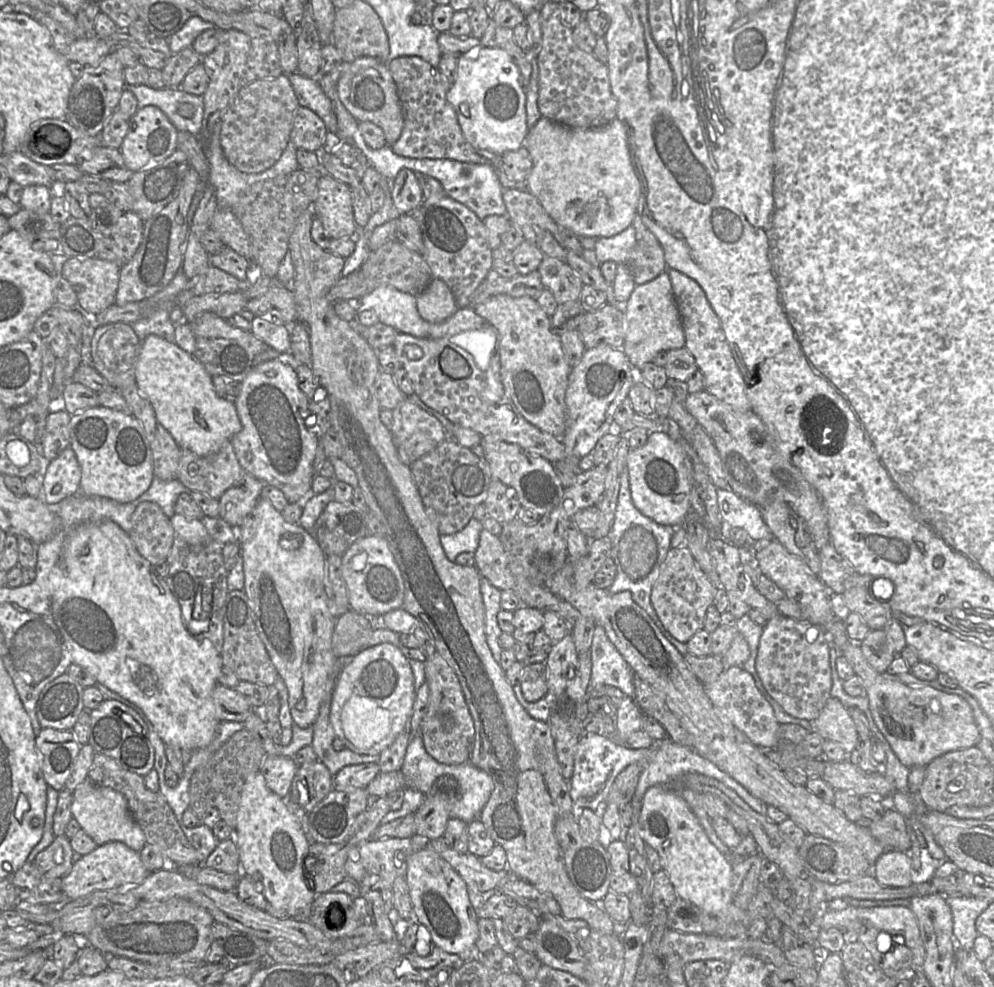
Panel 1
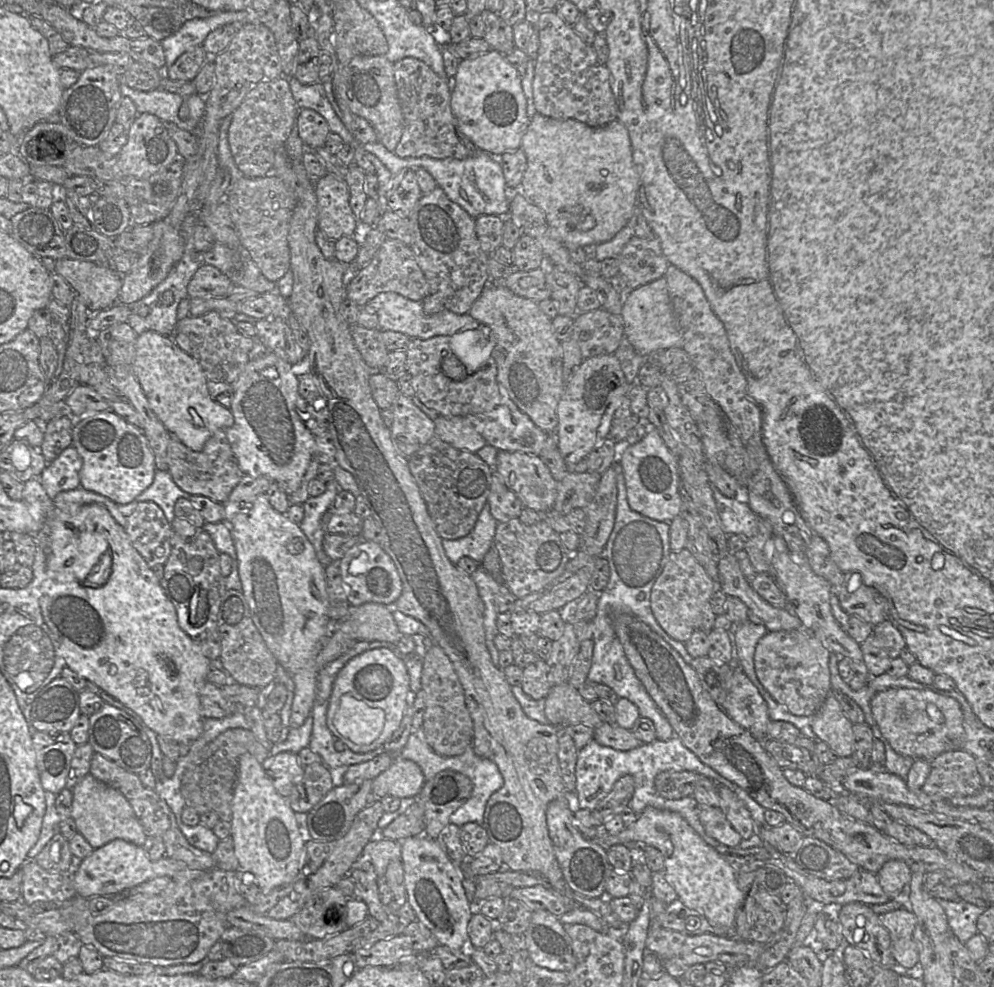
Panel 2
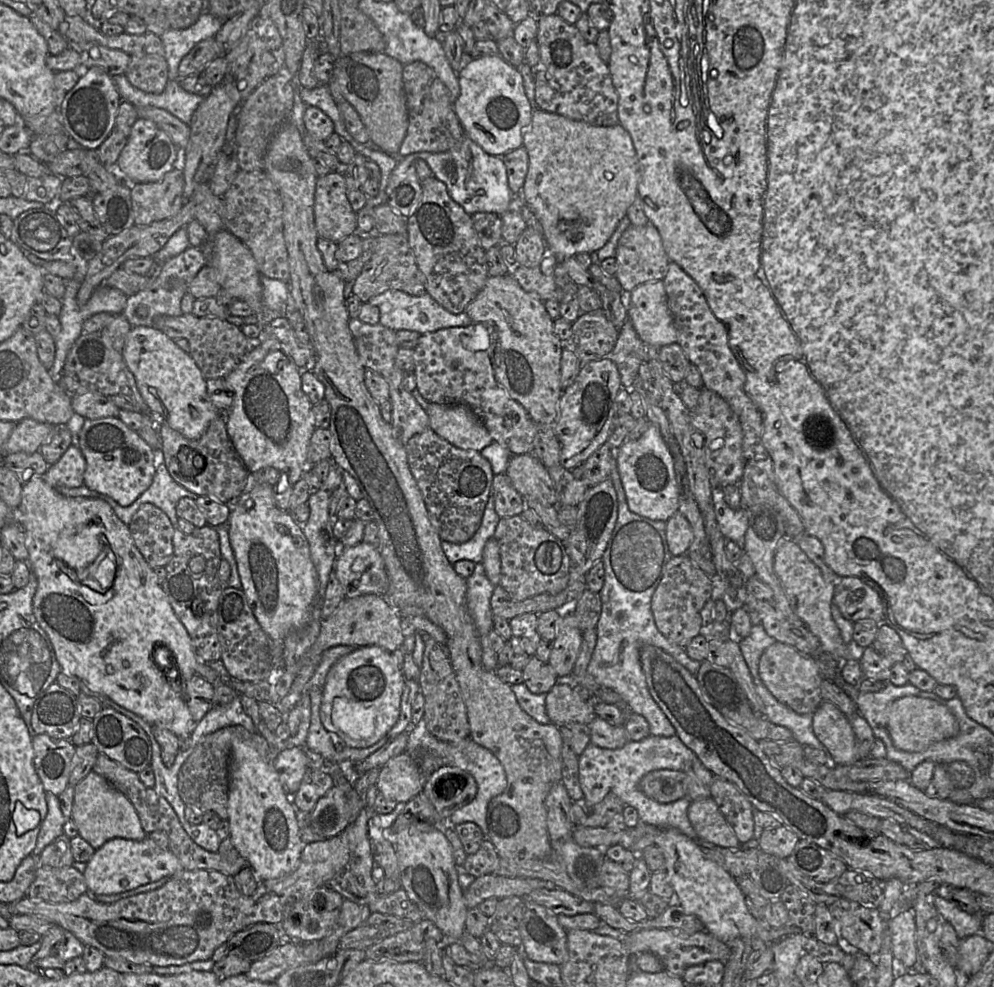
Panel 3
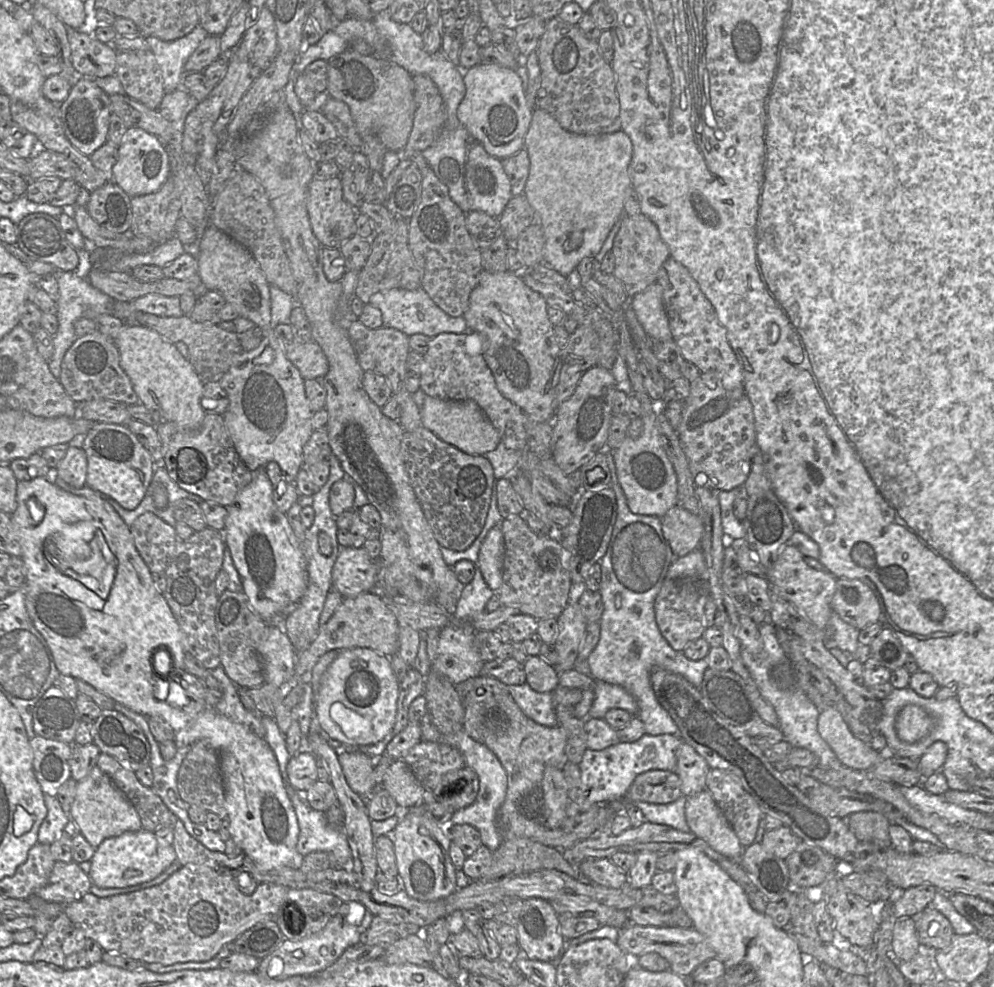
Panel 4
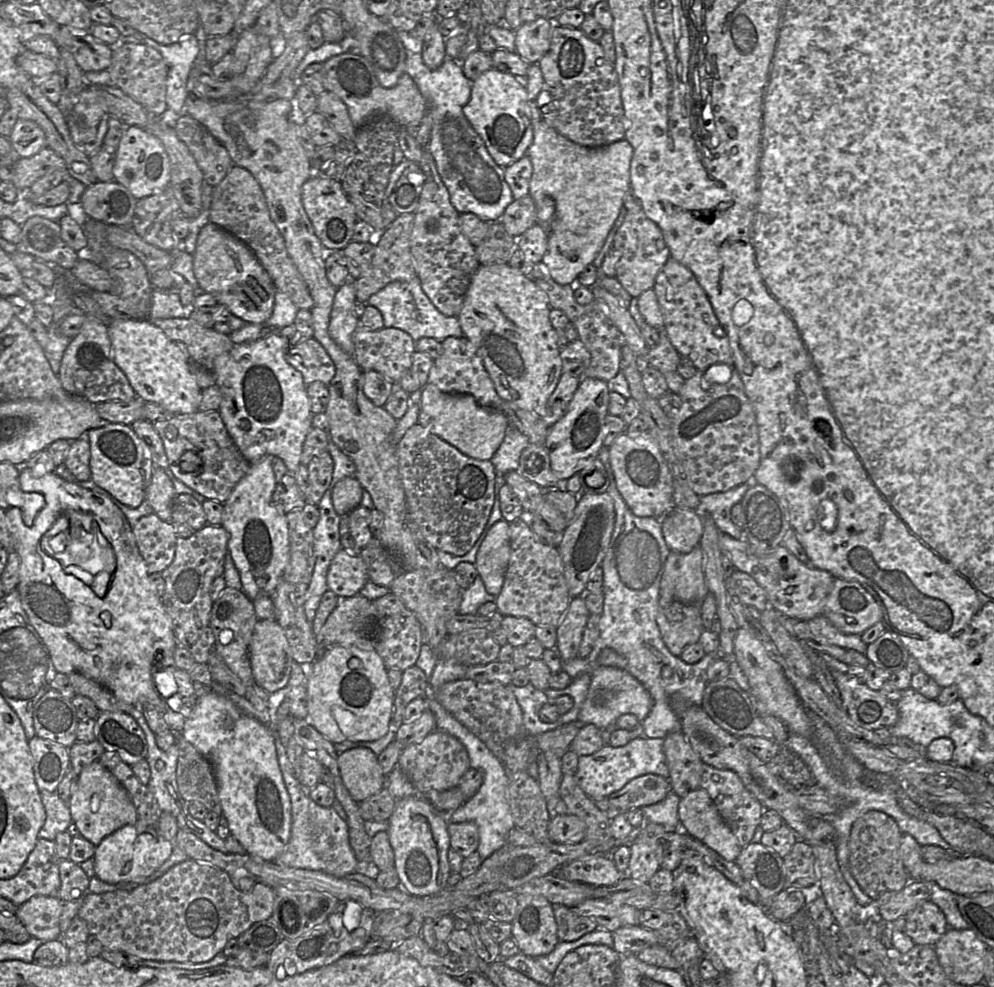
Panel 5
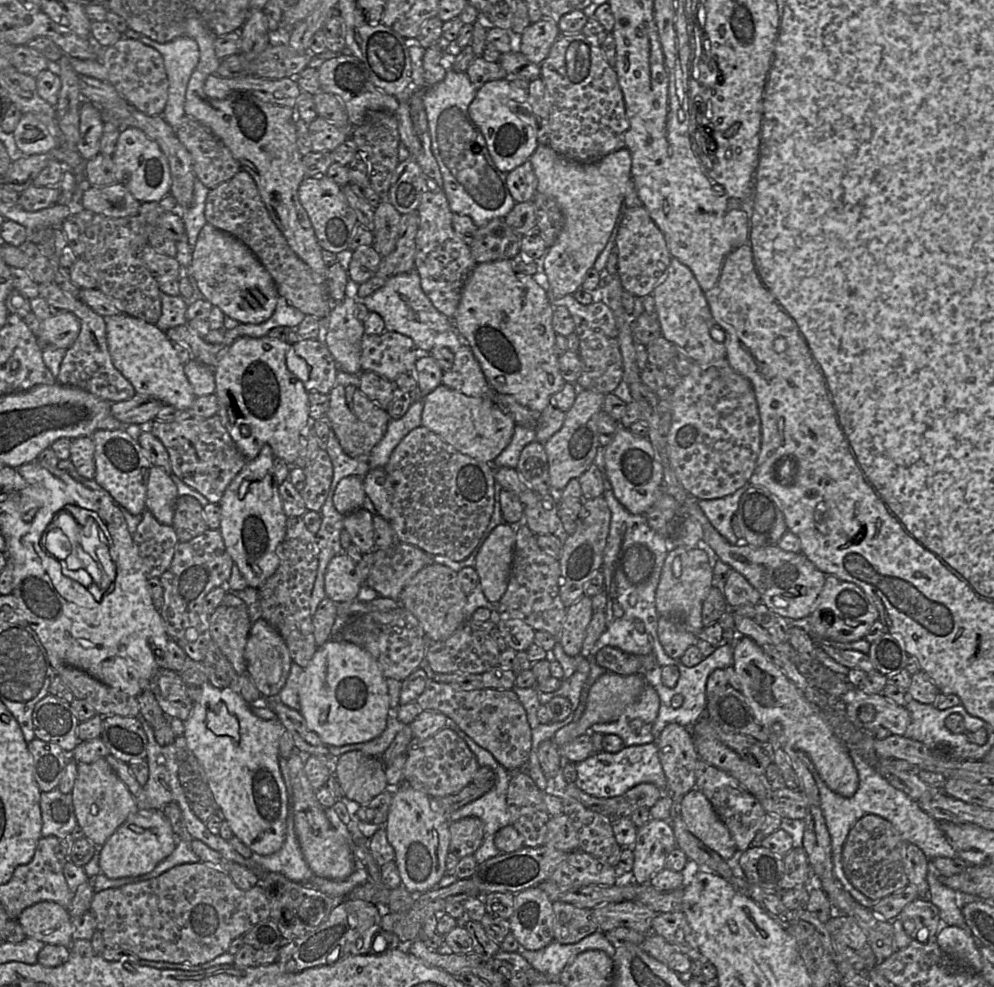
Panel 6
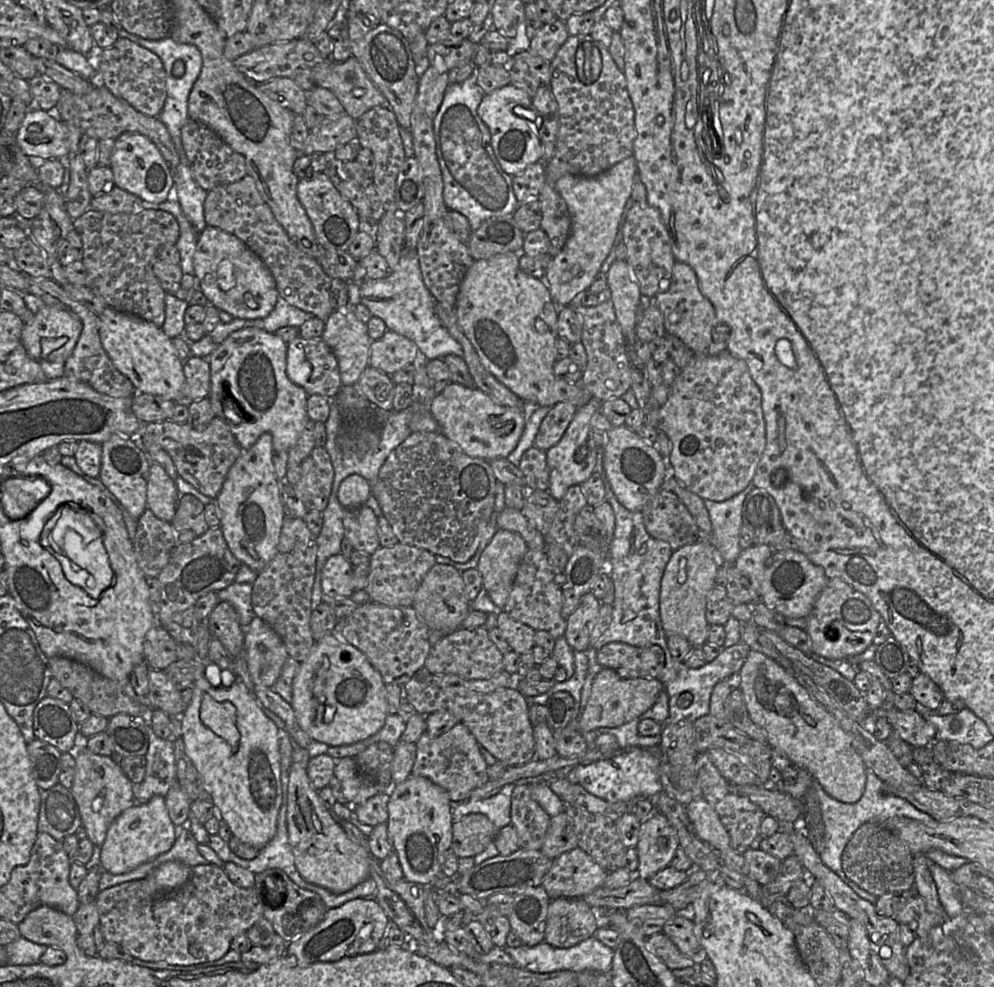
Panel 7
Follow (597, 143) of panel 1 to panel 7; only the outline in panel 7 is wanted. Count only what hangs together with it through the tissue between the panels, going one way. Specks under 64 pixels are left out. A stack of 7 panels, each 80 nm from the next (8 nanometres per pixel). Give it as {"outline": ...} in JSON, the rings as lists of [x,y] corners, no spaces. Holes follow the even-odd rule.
{"outline":[[[633,155],[597,176],[564,175],[555,183],[567,204],[571,232],[563,249],[550,259],[544,281],[557,307],[569,306],[582,291],[589,289],[608,256],[617,235],[625,204],[631,197],[637,164]]]}

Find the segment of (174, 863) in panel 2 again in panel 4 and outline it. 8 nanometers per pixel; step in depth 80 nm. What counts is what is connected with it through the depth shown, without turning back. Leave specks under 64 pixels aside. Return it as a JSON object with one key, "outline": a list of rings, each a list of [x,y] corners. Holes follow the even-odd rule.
{"outline":[[[140,829],[105,839],[90,860],[91,869],[88,875],[99,888],[126,888],[155,879],[175,860],[176,854],[172,845],[161,845],[153,832]]]}

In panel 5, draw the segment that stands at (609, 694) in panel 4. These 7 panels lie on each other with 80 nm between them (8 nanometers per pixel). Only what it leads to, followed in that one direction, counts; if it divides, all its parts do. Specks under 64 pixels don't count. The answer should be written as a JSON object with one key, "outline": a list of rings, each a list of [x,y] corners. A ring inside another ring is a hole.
{"outline":[[[595,666],[591,673],[591,683],[588,694],[578,715],[582,725],[593,724],[600,730],[605,745],[608,745],[611,731],[617,718],[623,714],[633,714],[640,723],[647,717],[653,706],[653,699],[646,688],[629,672],[609,666]],[[601,692],[612,692],[606,702],[600,701]]]}

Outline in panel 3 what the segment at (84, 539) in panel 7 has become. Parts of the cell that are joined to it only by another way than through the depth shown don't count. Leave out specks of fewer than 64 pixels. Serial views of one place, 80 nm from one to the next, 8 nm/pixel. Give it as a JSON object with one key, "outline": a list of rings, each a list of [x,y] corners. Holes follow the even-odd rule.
{"outline":[[[104,535],[99,536],[103,550],[93,563],[76,571],[78,581],[92,590],[105,593],[112,585],[116,573],[116,557]]]}

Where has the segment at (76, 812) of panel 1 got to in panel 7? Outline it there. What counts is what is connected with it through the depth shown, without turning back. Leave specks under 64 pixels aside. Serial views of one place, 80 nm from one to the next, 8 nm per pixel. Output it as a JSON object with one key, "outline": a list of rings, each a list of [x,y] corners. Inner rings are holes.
{"outline":[[[86,748],[75,752],[75,776],[71,793],[77,803],[82,827],[95,846],[102,846],[112,822],[126,809],[135,805],[133,783],[123,772],[119,761],[112,756],[94,754]]]}

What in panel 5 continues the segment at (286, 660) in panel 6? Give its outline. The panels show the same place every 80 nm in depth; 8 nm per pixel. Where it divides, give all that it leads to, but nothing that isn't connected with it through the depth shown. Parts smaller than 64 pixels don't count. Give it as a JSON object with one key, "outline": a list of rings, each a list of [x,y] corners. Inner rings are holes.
{"outline":[[[258,620],[249,645],[254,682],[269,694],[287,686],[292,665],[291,649],[275,620]]]}

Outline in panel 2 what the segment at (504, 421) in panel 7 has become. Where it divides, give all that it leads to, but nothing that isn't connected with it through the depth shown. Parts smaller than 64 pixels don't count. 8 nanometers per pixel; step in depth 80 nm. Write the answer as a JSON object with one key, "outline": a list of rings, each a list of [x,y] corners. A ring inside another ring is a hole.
{"outline":[[[439,415],[434,419],[435,436],[451,446],[476,453],[487,444],[486,440],[464,417],[445,417]]]}

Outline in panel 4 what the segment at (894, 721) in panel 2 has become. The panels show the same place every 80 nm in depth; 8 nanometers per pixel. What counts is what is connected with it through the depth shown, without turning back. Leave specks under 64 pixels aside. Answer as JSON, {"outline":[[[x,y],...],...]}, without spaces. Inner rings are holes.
{"outline":[[[913,704],[904,706],[895,719],[898,738],[909,744],[921,740],[933,727],[934,719],[923,708]]]}

